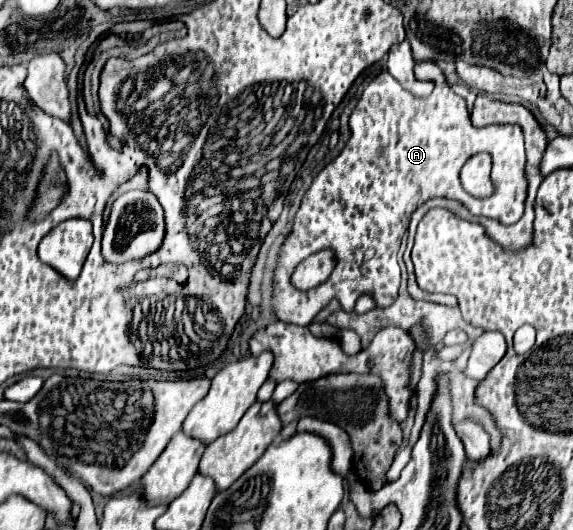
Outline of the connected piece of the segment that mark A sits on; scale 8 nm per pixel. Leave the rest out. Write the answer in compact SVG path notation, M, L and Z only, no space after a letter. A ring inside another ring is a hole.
M435 60L415 62L415 74L435 80L431 96L409 94L389 72L375 76L363 90L349 118L349 142L343 152L317 174L304 195L295 214L293 230L283 244L275 276L275 310L279 320L307 326L313 316L335 298L333 292L337 292L337 300L345 312L355 310L355 302L363 292L373 292L377 306L389 306L395 300L401 280L397 264L401 238L411 214L431 198L457 200L475 216L491 216L497 220L521 218L527 194L521 128L517 128L517 124L473 126L465 98L451 90L451 84ZM477 152L489 152L492 158L490 176L496 190L489 198L467 196L459 182L461 166ZM319 250L335 252L337 264L333 272L323 284L305 292L297 290L291 284L293 270L301 260Z

